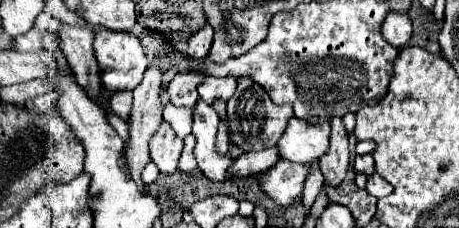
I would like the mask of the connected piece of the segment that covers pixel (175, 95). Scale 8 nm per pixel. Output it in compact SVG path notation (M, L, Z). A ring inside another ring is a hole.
M189 71L177 73L167 89L169 101L177 107L193 107L199 99L197 87L201 83L203 83L203 75L199 75L199 73L189 73Z

